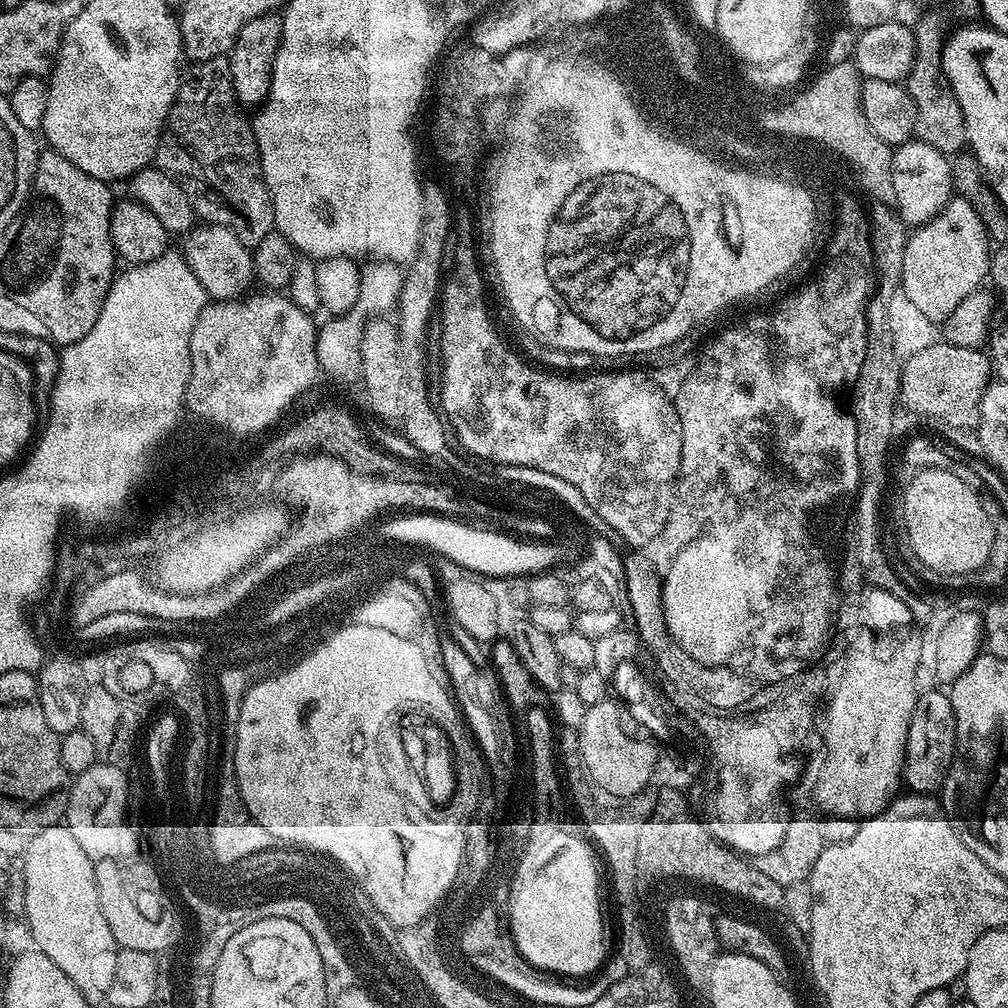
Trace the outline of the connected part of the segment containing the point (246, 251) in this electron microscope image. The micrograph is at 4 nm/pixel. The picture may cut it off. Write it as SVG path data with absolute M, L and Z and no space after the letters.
M202 224L195 227L183 239L182 255L198 282L201 282L209 299L228 301L239 299L255 281L252 251L233 231L217 224Z

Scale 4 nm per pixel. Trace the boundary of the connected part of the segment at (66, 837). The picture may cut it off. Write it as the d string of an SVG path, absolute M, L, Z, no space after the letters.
M61 822L50 826L41 832L31 833L28 849L24 852L24 861L22 867L24 869L24 910L23 919L28 919L28 928L32 931L32 940L39 951L46 954L46 958L50 958L50 962L54 962L54 966L58 966L58 970L62 970L62 974L66 974L66 978L70 978L70 982L74 982L74 986L78 986L78 990L87 998L89 1005L103 1005L108 999L108 991L110 985L114 983L114 962L116 961L117 946L114 942L114 934L110 934L110 926L106 926L106 917L102 915L102 906L98 906L98 886L94 886L94 870L95 863L86 854L86 850L82 850L82 846L78 846L78 842L74 838L74 834L70 834L67 823Z

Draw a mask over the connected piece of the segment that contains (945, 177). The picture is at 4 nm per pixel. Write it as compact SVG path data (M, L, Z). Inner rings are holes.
M913 138L899 145L892 153L892 177L896 195L895 211L908 226L919 226L930 222L946 207L954 195L952 187L952 165L949 157L934 150L934 146L921 144Z

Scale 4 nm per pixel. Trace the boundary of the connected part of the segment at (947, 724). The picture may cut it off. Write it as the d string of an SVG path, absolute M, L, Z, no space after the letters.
M921 691L916 698L914 714L904 747L904 774L902 784L912 794L936 794L941 791L953 760L957 759L956 720L947 691Z

